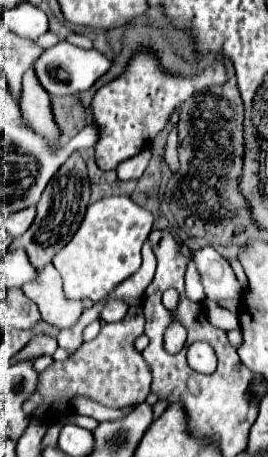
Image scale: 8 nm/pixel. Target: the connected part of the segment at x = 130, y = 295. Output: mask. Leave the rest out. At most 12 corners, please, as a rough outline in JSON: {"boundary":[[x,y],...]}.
{"boundary":[[143,244],[141,268],[107,296],[135,304],[155,274],[155,254]]}

